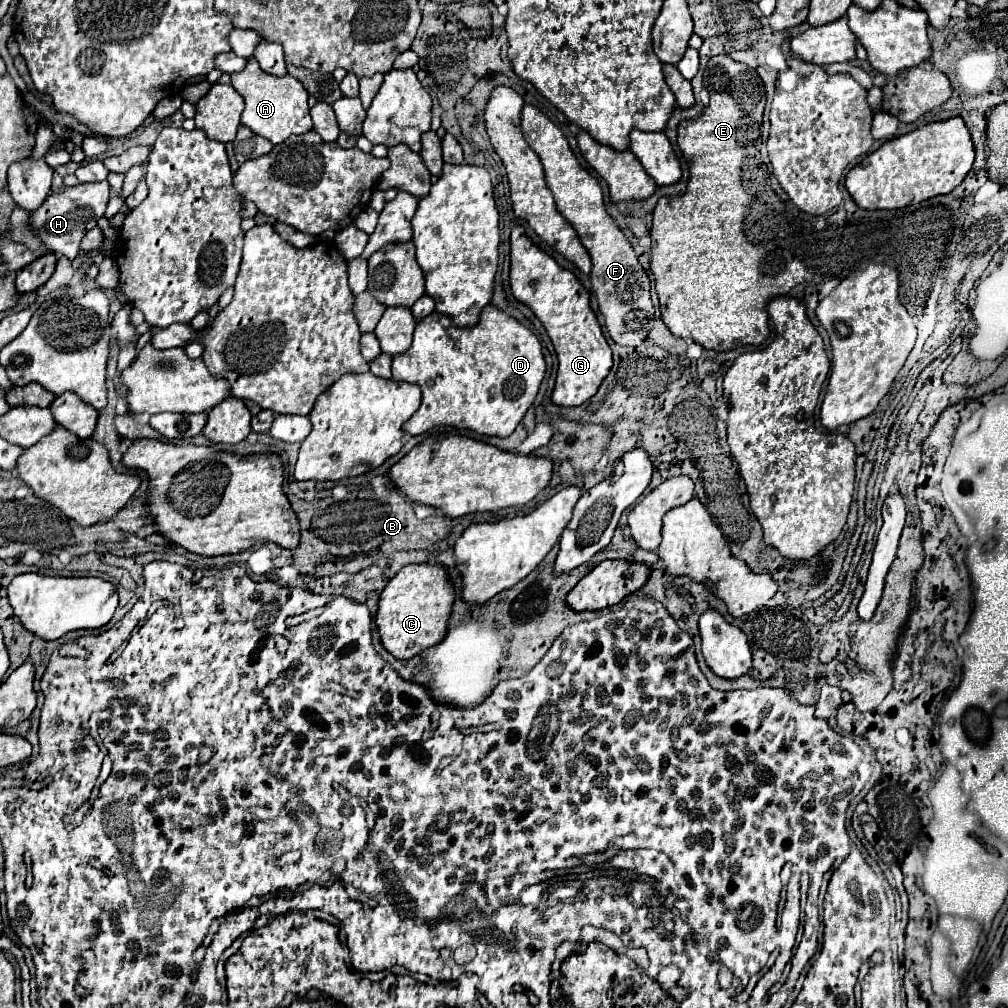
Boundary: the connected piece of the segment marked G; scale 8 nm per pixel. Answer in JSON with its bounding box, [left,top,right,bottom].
[509,226,611,406]

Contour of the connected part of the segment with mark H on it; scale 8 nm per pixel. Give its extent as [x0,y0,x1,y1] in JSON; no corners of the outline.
[29,184,109,258]

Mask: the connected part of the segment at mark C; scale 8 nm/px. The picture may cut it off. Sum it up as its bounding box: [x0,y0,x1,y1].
[375,564,455,658]

